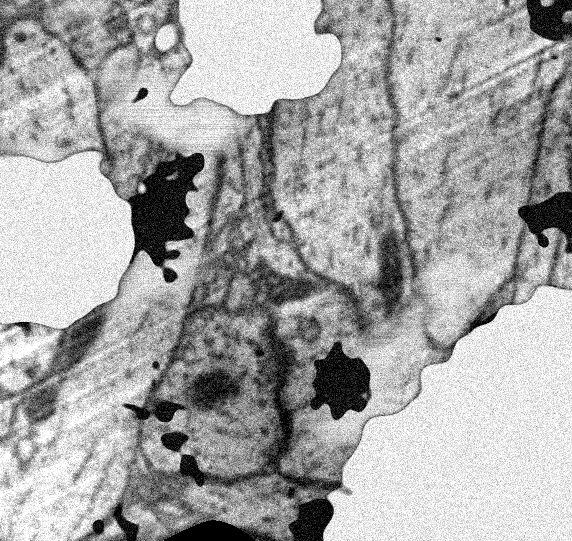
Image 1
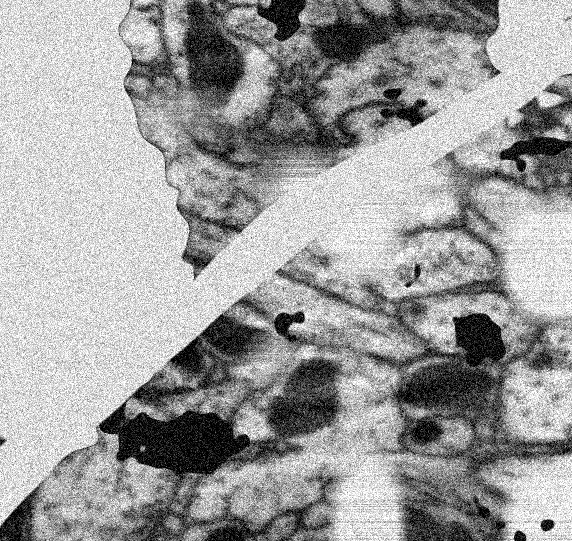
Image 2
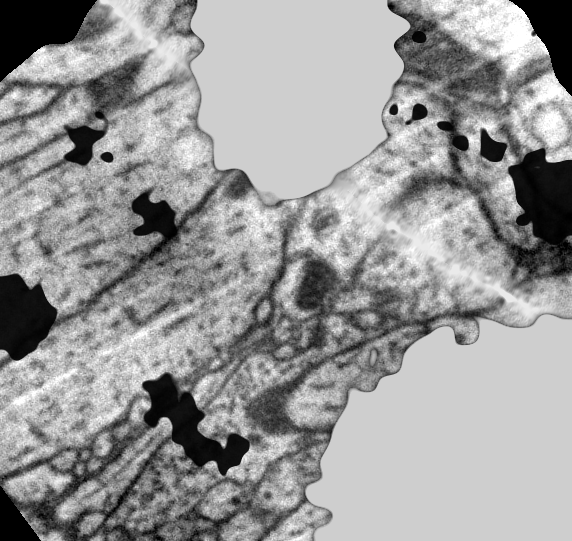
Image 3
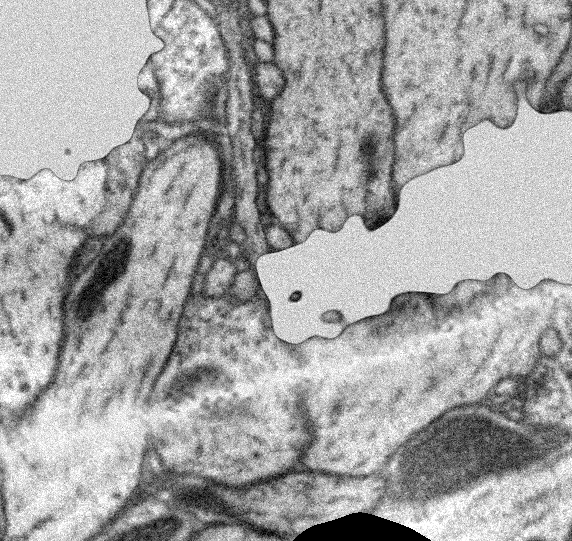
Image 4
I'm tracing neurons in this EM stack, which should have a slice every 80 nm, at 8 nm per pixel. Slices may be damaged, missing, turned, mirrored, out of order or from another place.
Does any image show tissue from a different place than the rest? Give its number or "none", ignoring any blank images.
2

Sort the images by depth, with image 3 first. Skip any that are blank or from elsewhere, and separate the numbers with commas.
3, 1, 4

